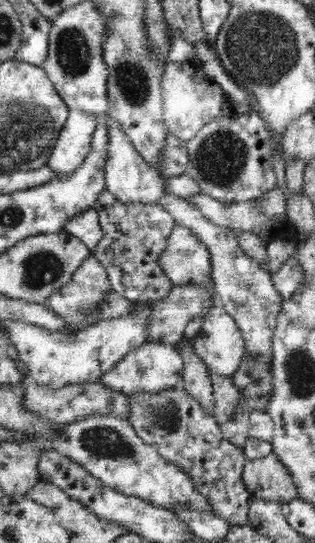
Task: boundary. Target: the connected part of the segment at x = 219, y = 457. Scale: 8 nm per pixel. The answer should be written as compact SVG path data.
M182 385L160 389L156 393L138 391L126 396L130 398L128 420L144 443L156 448L166 461L182 468L216 510L216 515L230 526L250 525L250 494L243 480L247 458L242 448L224 438L217 419L208 415Z

